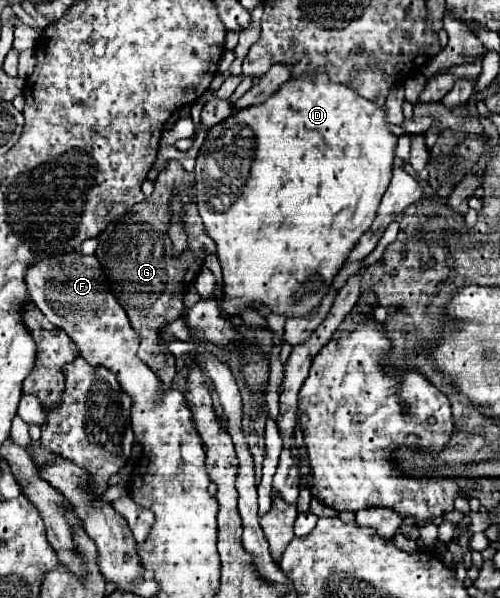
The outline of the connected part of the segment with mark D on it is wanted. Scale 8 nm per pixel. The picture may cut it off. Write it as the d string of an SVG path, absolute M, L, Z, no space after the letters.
M325 68L313 70L313 76L309 72L299 78L289 78L275 94L271 94L263 104L255 104L249 108L241 108L235 112L235 116L225 118L221 124L215 124L207 130L205 142L197 156L195 166L195 196L199 214L203 218L207 234L217 244L217 256L223 268L223 310L227 314L239 314L247 304L255 306L269 306L273 312L283 314L285 318L293 314L305 316L321 302L321 298L327 294L333 276L341 270L345 256L353 250L353 244L363 236L363 232L369 230L369 224L377 216L377 208L381 202L383 192L389 186L393 166L395 166L395 148L397 148L397 136L389 130L387 122L387 108L381 108L377 102L367 100L357 94L349 84L337 84L331 82Z

